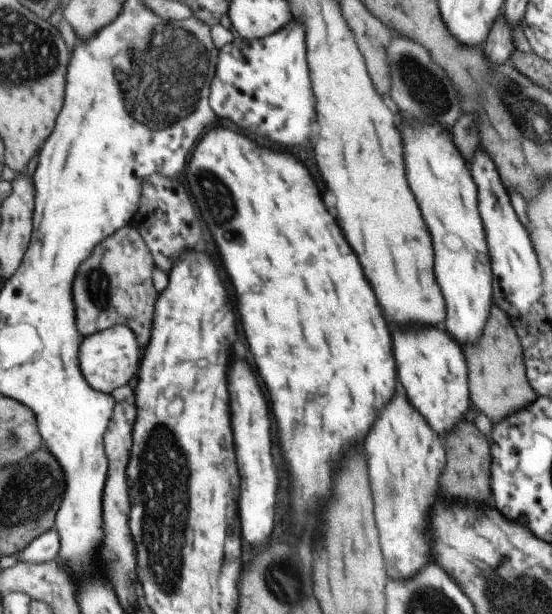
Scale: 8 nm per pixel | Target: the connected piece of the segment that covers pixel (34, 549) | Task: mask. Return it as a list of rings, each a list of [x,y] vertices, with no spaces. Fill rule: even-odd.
[[[56,528],[50,529],[36,540],[33,540],[24,550],[17,553],[19,561],[33,565],[41,565],[57,559],[61,553],[61,536]]]

